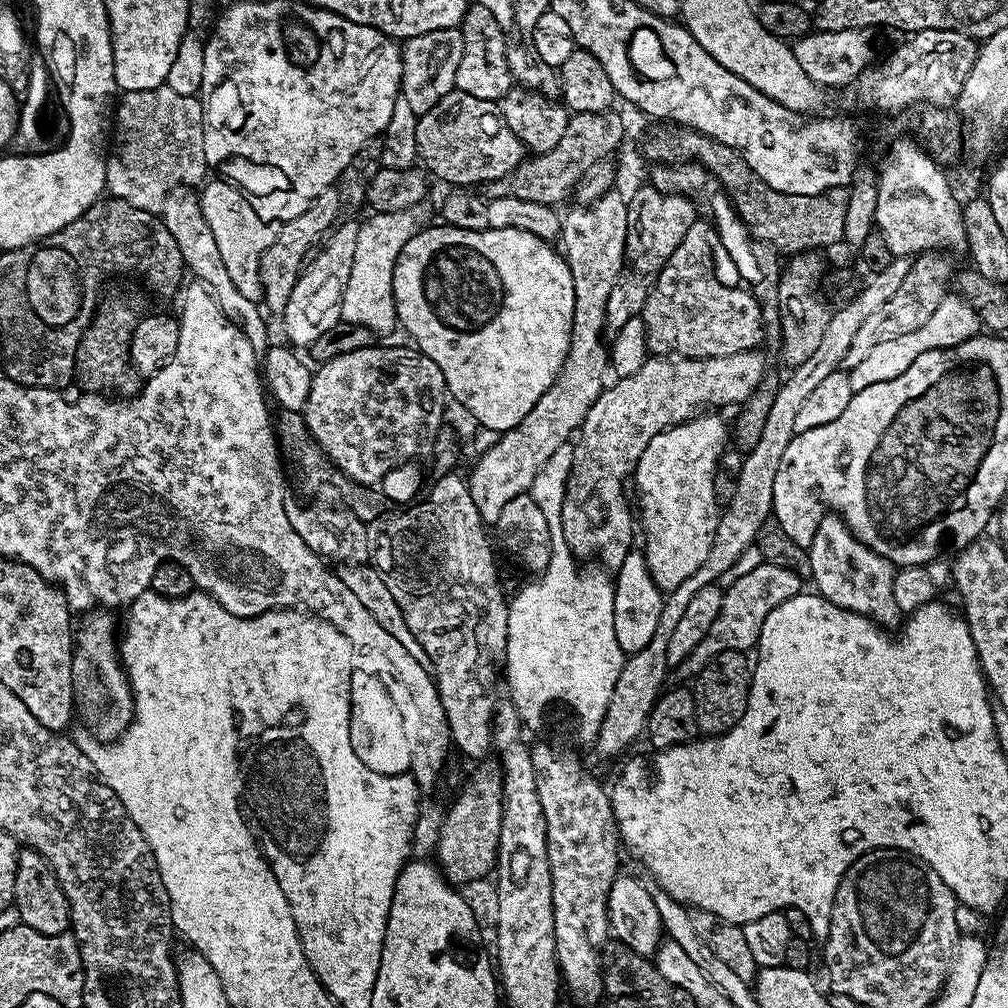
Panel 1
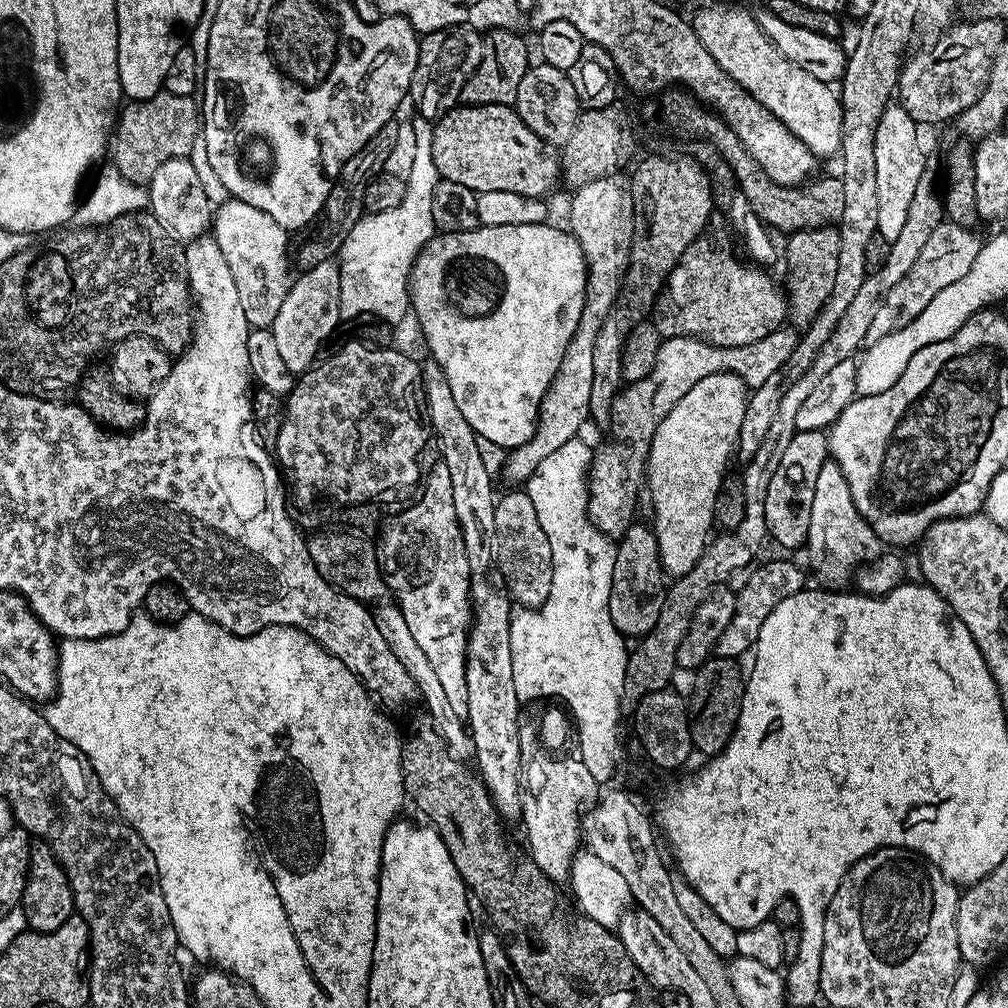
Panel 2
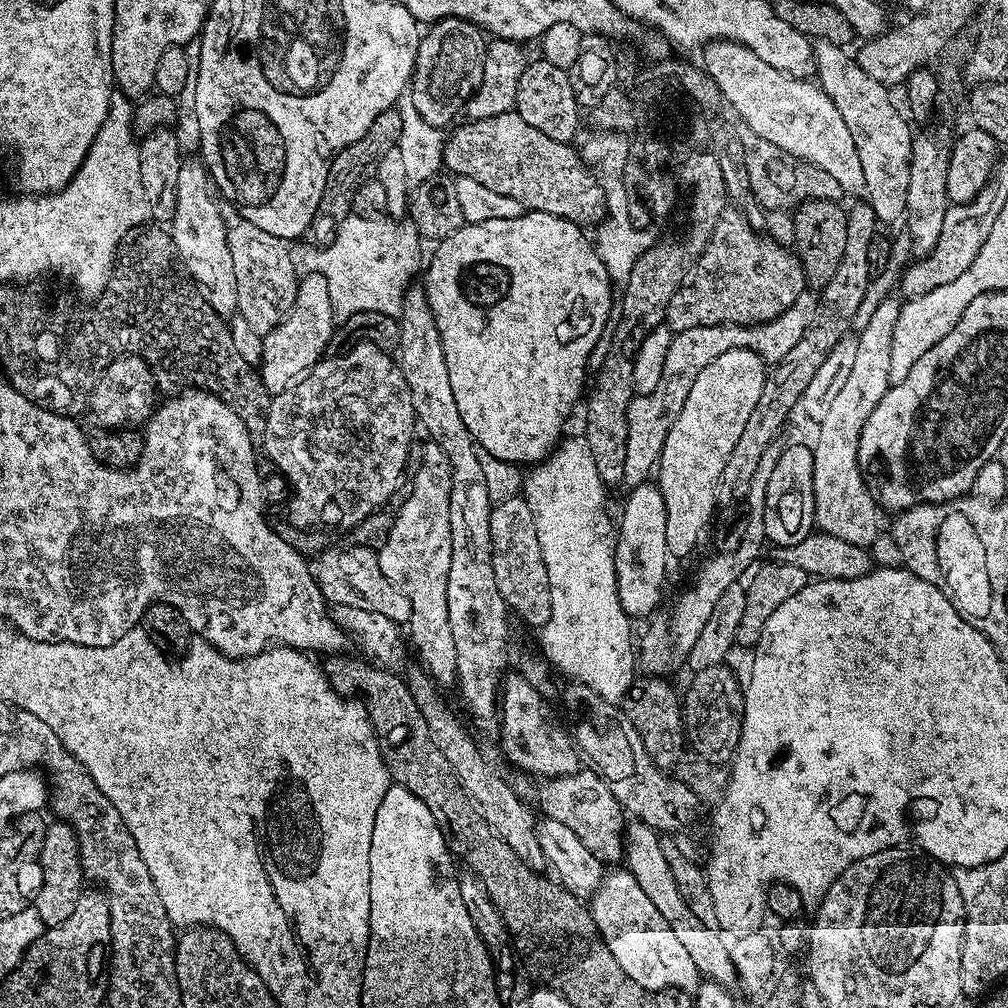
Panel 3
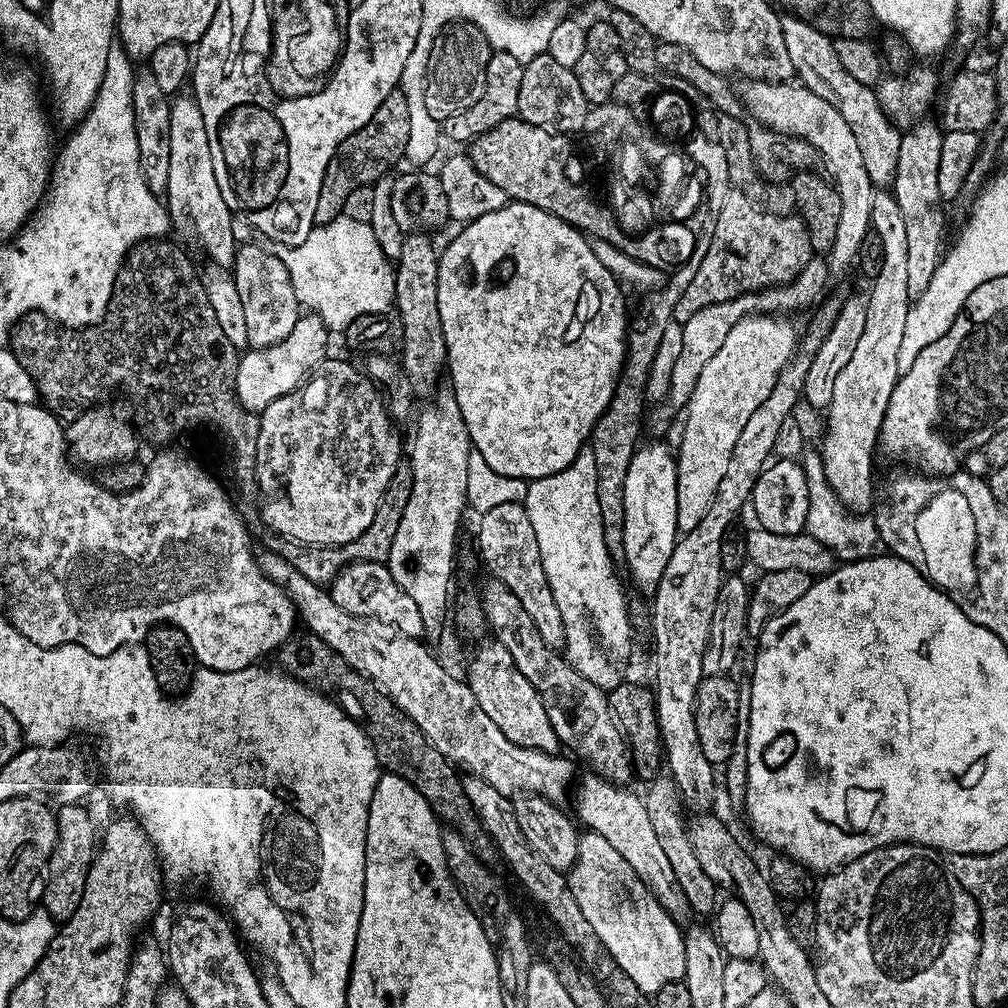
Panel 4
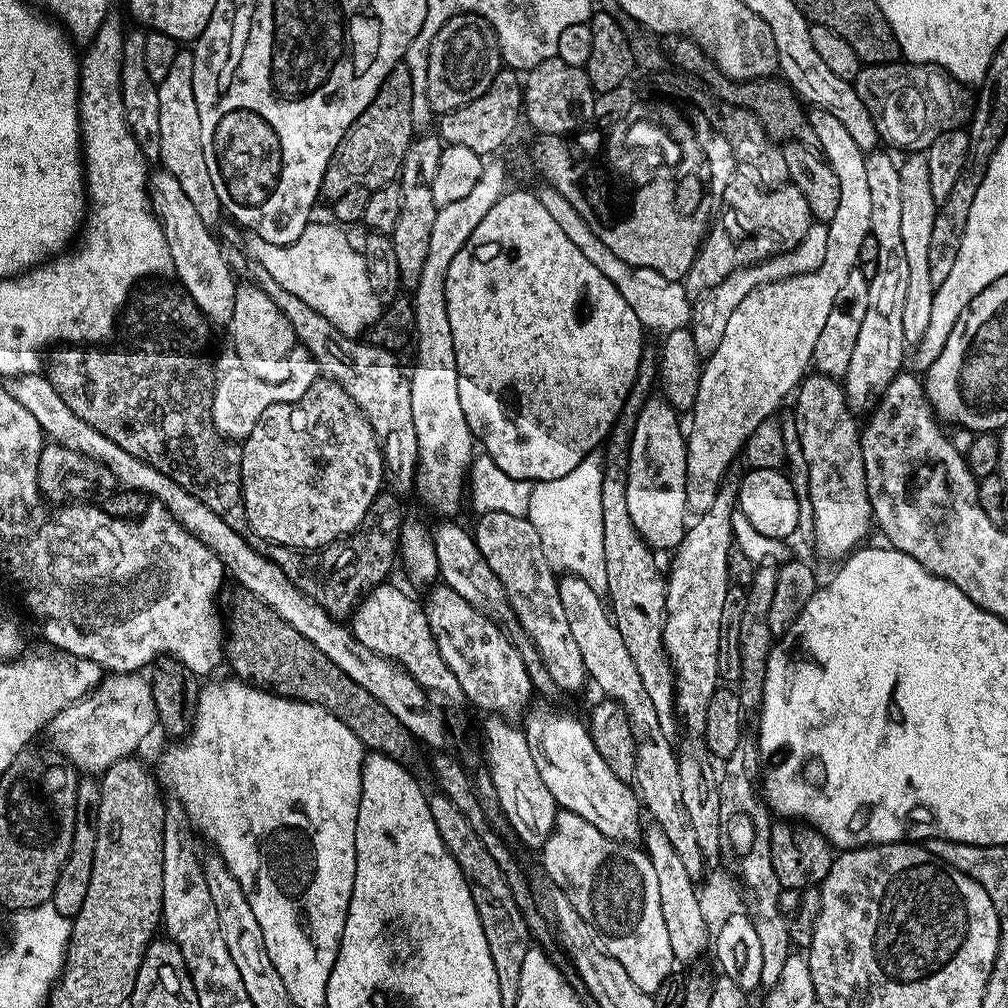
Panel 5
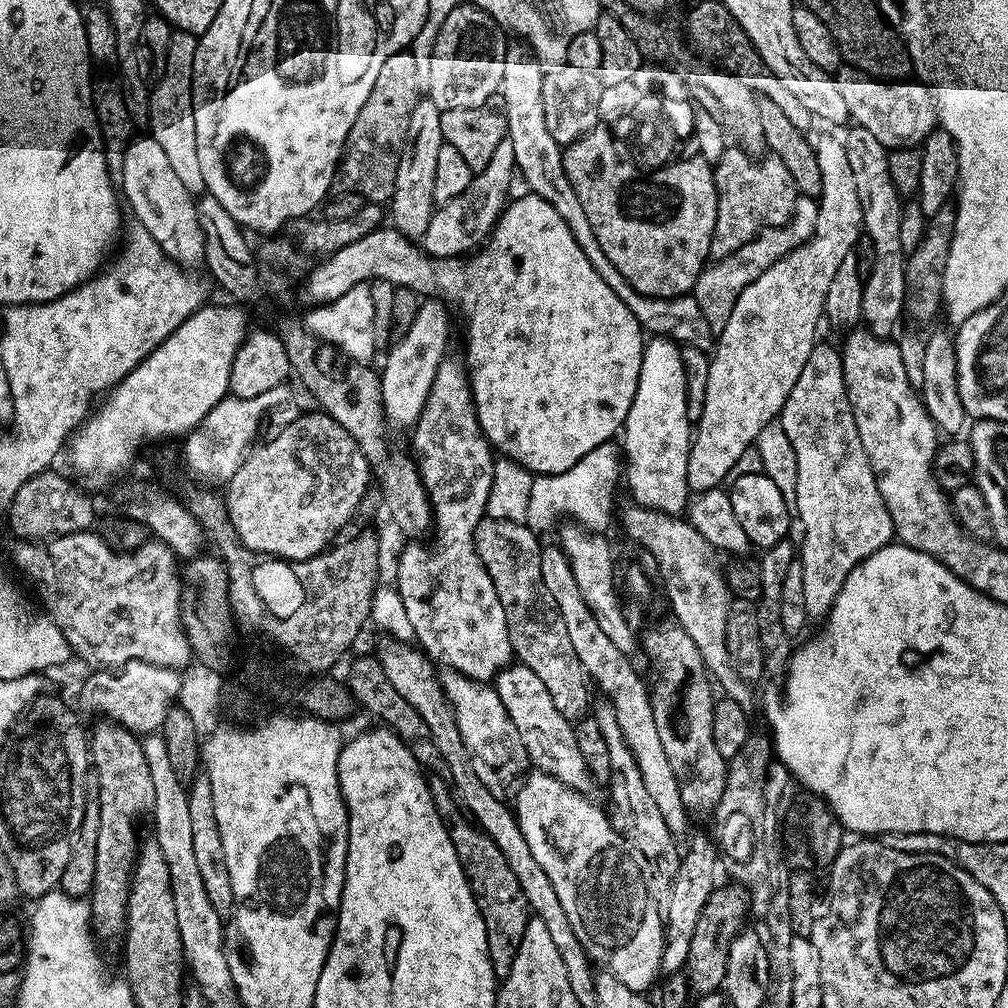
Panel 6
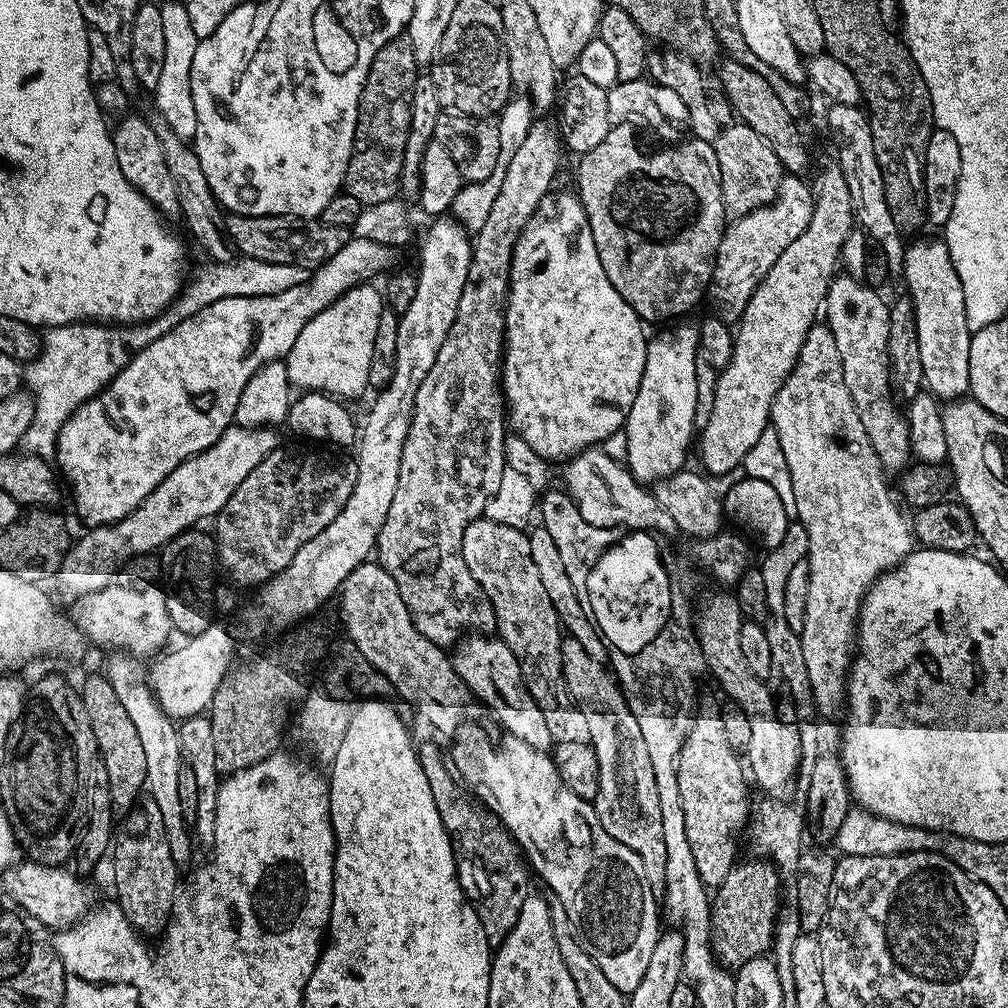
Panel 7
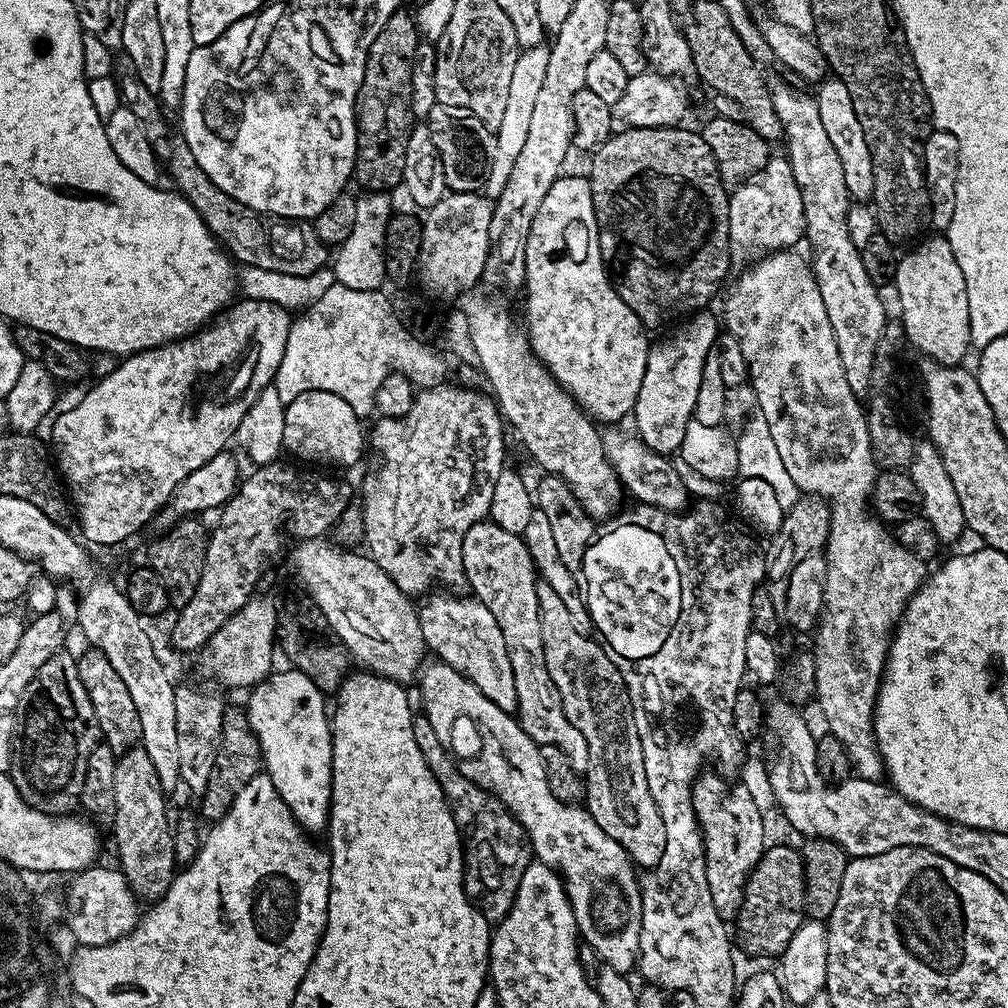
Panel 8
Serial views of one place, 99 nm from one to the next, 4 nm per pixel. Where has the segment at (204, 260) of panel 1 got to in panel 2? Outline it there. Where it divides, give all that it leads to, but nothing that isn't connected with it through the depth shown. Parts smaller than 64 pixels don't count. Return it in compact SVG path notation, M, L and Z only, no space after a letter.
M170 158L158 166L152 180L146 185L152 216L158 218L161 226L181 242L205 235L209 231L214 215L214 204L213 201L208 201L204 180L191 162L192 160L188 158Z

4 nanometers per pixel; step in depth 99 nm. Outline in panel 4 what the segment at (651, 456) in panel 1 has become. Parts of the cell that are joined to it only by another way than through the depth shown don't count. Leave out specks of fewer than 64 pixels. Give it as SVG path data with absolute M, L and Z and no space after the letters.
M749 314L744 319L739 320L734 326L734 330L730 330L730 334L726 334L726 342L722 342L718 354L714 354L714 358L710 358L710 362L706 362L706 366L702 366L702 374L698 374L698 386L694 386L692 397L688 399L686 405L686 413L688 417L684 420L684 429L680 432L680 449L675 449L676 457L676 478L677 478L677 502L678 502L678 522L676 523L677 533L683 534L694 530L694 526L698 526L698 522L702 522L702 518L706 518L706 510L710 510L710 502L714 502L714 494L718 494L718 486L722 482L722 478L726 475L726 466L730 462L730 454L734 454L734 445L738 443L738 438L742 434L742 430L746 427L746 422L750 418L750 414L754 414L754 410L758 410L758 406L762 406L762 402L766 402L766 398L770 398L770 390L774 390L774 382L778 382L778 374L790 362L790 358L795 354L798 347L798 328L791 324L791 319L781 318L776 314Z

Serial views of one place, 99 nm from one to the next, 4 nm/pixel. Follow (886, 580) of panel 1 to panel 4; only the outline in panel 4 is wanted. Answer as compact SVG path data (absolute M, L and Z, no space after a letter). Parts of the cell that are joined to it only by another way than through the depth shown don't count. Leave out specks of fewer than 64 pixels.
M877 190L874 194L871 231L880 239L884 257L880 260L872 289L866 292L868 309L862 339L834 382L834 398L830 398L826 409L828 433L822 447L829 486L844 507L856 514L867 513L874 504L872 459L878 456L880 431L886 418L886 406L890 406L890 394L894 394L894 386L902 375L898 370L898 346L902 346L902 333L910 307L906 286L906 225L891 191Z

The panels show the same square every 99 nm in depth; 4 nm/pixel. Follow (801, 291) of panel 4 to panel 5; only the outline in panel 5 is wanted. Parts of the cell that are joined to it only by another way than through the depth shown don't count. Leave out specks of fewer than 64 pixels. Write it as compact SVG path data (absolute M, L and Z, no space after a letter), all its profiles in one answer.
M813 222L806 238L794 246L792 252L783 252L777 256L770 256L766 260L761 260L759 264L754 264L750 268L739 268L730 278L718 282L710 290L706 290L704 295L695 301L692 310L692 337L694 346L700 351L701 357L707 358L714 350L718 350L718 342L726 334L726 322L730 322L730 314L734 314L734 309L742 303L742 298L763 284L769 284L771 280L782 280L786 276L797 276L818 270L822 266L822 258L826 258L826 242L828 241L828 226L824 222Z

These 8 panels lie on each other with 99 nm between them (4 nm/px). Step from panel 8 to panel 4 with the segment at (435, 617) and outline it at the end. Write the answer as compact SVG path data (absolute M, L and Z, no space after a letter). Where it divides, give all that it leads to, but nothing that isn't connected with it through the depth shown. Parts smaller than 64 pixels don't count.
M595 774L588 777L580 784L580 793L576 796L576 812L580 815L579 823L585 829L602 834L626 862L642 878L642 882L652 893L654 899L667 911L673 920L683 921L684 912L688 908L688 900L682 894L682 886L678 886L678 878L674 878L674 870L666 859L658 838L654 835L654 829L650 823L650 814L646 814L646 806L639 795L627 792L628 788L621 786L611 780L601 779Z

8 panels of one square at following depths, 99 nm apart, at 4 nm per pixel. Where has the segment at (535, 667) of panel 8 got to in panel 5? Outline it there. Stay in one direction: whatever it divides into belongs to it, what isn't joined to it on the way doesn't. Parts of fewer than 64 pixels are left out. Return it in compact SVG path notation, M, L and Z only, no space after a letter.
M486 513L476 521L474 537L482 558L502 582L513 614L520 628L532 640L541 662L554 680L559 691L576 692L586 684L582 653L570 635L562 598L558 598L558 576L542 554L538 530L534 530L527 516L514 517L502 513Z

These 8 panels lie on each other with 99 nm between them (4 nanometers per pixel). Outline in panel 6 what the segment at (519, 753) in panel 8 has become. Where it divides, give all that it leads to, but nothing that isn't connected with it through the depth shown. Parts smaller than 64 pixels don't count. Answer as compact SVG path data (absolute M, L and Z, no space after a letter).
M539 770L529 771L522 783L524 785L514 803L516 820L538 866L542 866L542 871L554 885L554 891L562 901L562 910L566 910L566 918L570 918L570 926L574 926L578 942L588 953L589 960L618 978L622 986L630 986L630 990L641 994L647 993L647 988L657 983L656 975L662 972L660 963L666 924L650 894L646 858L642 858L639 850L634 850L626 838L616 833L609 813L591 804L585 793L567 788L558 782L558 778Z

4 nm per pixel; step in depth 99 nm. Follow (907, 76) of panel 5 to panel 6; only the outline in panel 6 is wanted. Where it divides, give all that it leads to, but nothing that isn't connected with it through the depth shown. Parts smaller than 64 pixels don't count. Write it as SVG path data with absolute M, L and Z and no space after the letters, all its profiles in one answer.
M847 66L837 68L834 75L851 123L857 128L870 130L870 134L874 134L884 148L916 148L923 145L924 137L933 131L933 121L924 120L924 96L926 100L930 92L927 84L912 78L877 80L874 76Z

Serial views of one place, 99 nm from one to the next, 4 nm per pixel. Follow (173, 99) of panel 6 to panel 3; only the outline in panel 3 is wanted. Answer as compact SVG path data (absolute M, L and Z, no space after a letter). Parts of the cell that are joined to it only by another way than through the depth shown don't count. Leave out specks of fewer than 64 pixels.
M185 159L180 165L178 178L176 179L176 191L174 193L174 209L176 218L170 223L172 240L176 243L176 249L184 265L188 267L188 273L192 275L193 281L206 293L210 306L221 314L235 313L238 302L238 282L234 278L234 258L230 258L230 246L228 245L229 225L224 224L224 216L220 213L220 204L212 197L214 185L208 175L208 169L204 167L199 159Z

